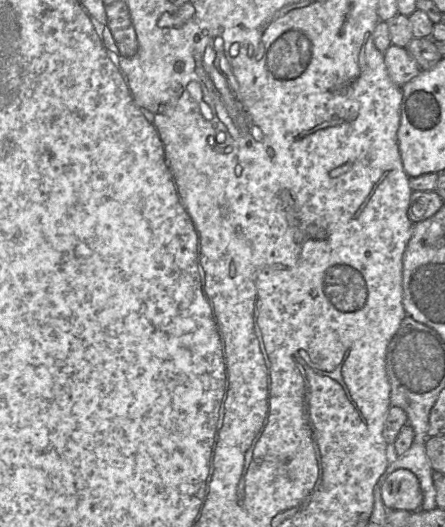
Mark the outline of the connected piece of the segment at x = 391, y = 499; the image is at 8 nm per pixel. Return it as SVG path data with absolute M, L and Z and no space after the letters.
M397 469L387 476L381 487L381 497L388 511L418 511L423 501L419 480L407 469Z

